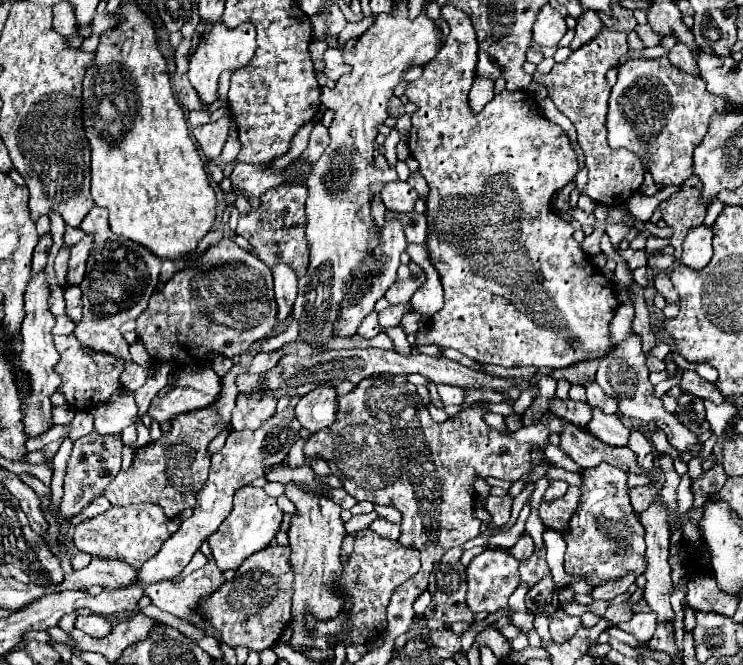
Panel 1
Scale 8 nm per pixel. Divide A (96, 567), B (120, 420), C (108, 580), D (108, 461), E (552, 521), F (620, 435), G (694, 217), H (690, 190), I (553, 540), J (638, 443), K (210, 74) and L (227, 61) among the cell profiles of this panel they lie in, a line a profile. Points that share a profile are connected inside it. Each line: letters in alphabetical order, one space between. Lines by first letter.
A C
B
D
E
F
G H
I
J
K L

